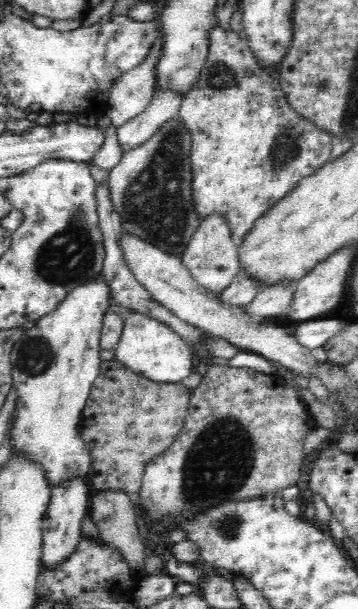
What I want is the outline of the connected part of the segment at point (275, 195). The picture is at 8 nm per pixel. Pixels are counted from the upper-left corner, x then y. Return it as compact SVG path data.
M219 24L207 33L208 57L198 79L184 94L178 116L192 136L189 165L193 182L193 205L200 222L211 213L224 214L232 240L240 247L258 218L265 215L281 197L291 192L297 183L312 175L332 155L332 133L322 129L308 117L301 116L289 104L281 88L280 69L260 64L251 49L245 30L233 32Z

